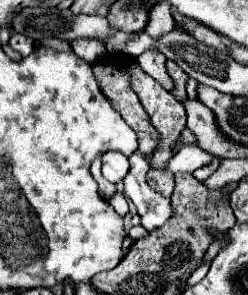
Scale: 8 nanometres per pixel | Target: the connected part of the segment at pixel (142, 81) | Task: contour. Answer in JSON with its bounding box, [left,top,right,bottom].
[125,62,185,170]

